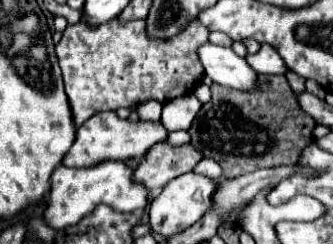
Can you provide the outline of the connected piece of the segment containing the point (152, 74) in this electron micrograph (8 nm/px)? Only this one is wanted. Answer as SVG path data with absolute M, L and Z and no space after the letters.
M115 18L103 24L87 24L87 22L69 24L55 50L57 50L59 66L63 70L65 92L73 110L75 126L81 126L87 118L91 118L97 112L117 110L117 108L135 110L137 104L145 100L167 102L177 96L189 94L193 86L199 82L199 78L203 76L203 66L197 58L197 48L207 42L207 36L209 30L205 30L205 26L201 26L199 20L189 22L189 26L181 30L181 34L175 34L173 38L167 40L149 38L145 34L145 20L121 22L119 18Z

